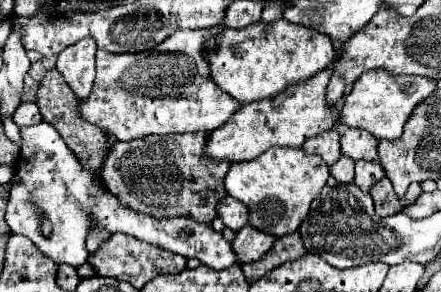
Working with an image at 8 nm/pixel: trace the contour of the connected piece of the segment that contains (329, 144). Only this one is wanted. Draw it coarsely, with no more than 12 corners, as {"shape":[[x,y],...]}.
{"shape":[[338,131],[318,133],[302,145],[332,165],[340,153]]}

